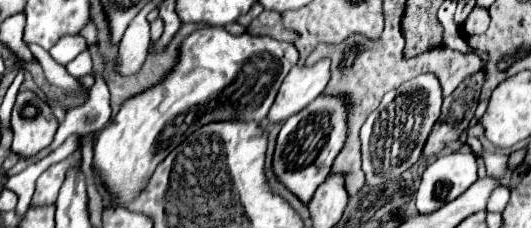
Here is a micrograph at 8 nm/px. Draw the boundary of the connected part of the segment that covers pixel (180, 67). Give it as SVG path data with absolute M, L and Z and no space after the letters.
M201 28L187 36L173 74L147 92L129 98L113 122L97 136L91 168L95 182L103 184L105 192L109 194L105 208L121 208L135 200L143 192L157 164L187 138L187 132L193 134L197 128L215 120L261 122L267 116L283 78L297 64L297 60L299 52L293 44L279 42L271 36L251 36L247 32L233 36L225 28Z

